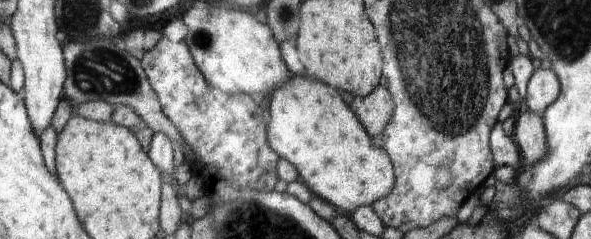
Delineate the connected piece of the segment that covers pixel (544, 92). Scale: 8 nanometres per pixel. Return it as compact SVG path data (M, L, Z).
M535 69L528 82L528 96L523 103L529 110L543 114L560 92L560 80L551 69Z

